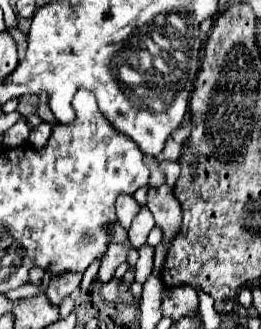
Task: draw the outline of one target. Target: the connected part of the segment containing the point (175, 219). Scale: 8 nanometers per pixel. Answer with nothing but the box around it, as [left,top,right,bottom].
[148,184,182,274]

